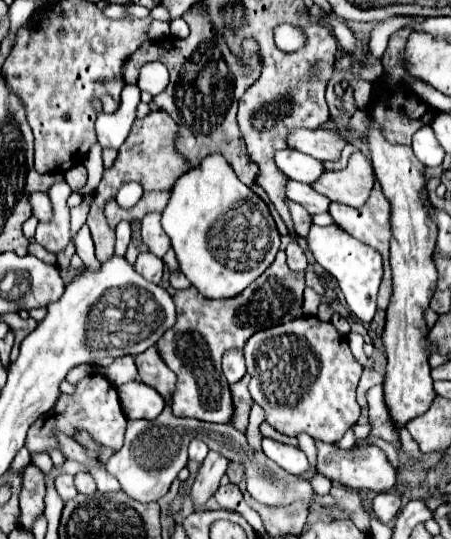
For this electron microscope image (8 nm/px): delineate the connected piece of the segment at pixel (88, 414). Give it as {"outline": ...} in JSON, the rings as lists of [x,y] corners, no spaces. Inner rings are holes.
{"outline":[[[91,373],[85,379],[81,379],[75,385],[75,393],[67,395],[67,393],[59,393],[57,403],[53,405],[51,411],[47,411],[45,415],[41,415],[31,427],[29,427],[29,435],[25,441],[25,449],[29,453],[49,453],[53,449],[59,449],[59,439],[55,435],[55,431],[65,433],[67,437],[75,439],[75,435],[79,431],[87,431],[91,435],[91,439],[99,445],[99,447],[109,447],[115,453],[123,447],[123,435],[127,429],[127,417],[121,409],[119,403],[119,395],[117,389],[111,385],[111,381],[107,381],[107,377],[99,375],[99,373]]]}

